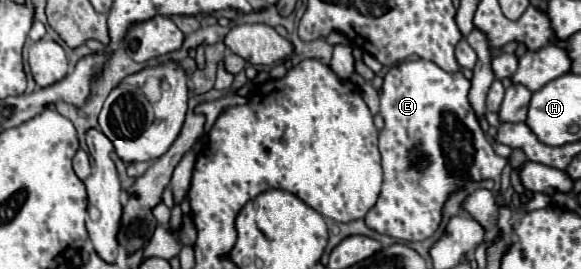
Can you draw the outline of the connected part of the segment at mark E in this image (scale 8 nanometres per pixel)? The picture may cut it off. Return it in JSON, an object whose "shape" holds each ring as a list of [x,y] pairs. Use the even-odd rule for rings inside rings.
{"shape":[[[427,60],[399,62],[383,76],[381,116],[385,126],[379,132],[379,152],[385,178],[379,200],[365,216],[371,230],[403,242],[425,240],[437,230],[441,208],[453,190],[467,180],[499,180],[507,158],[493,152],[469,104],[469,90],[471,82],[461,70],[445,72]],[[417,154],[425,154],[431,162],[423,172],[411,166]]]}

